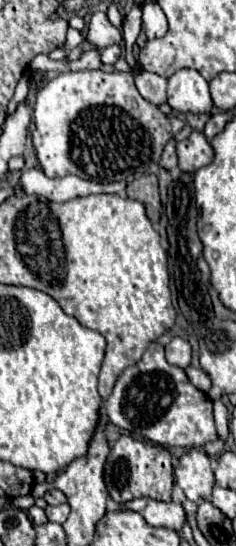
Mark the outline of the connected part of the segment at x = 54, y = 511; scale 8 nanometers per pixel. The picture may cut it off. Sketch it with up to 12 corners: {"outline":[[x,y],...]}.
{"outline":[[68,504],[46,506],[50,522],[64,524],[70,506]]}

